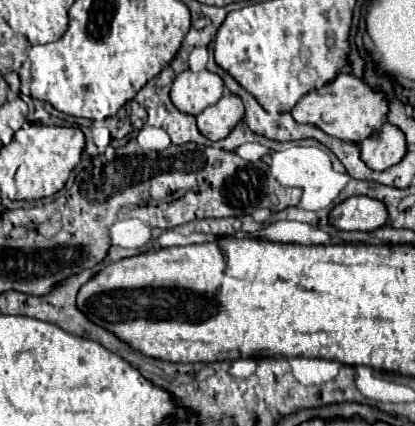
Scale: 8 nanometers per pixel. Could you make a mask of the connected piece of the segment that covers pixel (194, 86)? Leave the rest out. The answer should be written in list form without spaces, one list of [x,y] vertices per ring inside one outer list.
[[[187,69],[175,77],[171,87],[171,101],[177,109],[199,115],[205,107],[215,105],[221,99],[221,93],[223,81],[217,73],[207,69],[193,73]]]

